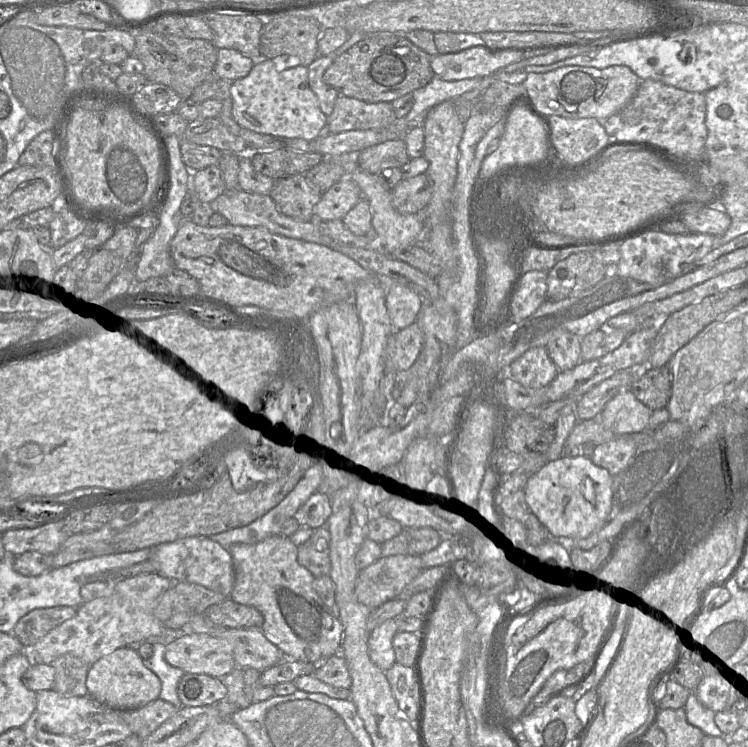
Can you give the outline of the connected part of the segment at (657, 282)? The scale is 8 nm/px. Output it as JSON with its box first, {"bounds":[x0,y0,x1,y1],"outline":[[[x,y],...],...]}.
{"bounds":[617,227,715,286],"outline":[[[649,227],[622,242],[617,272],[653,286],[660,286],[676,279],[688,266],[712,251],[715,248],[713,241],[714,235],[711,234],[670,234]]]}

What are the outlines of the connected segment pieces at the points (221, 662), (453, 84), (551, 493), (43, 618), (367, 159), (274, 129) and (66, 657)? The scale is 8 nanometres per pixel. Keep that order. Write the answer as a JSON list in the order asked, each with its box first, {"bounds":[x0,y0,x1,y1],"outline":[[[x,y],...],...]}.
[{"bounds":[164,634,236,678],"outline":[[[185,634],[165,645],[164,658],[189,674],[223,678],[236,668],[232,645],[208,634]]]},{"bounds":[406,74,481,130],"outline":[[[434,74],[427,85],[412,92],[414,104],[410,112],[406,115],[406,120],[409,122],[409,130],[417,126],[422,126],[429,109],[441,102],[453,100],[477,88],[481,79],[470,78],[446,81]]]},{"bounds":[525,457,613,539],"outline":[[[561,457],[546,462],[530,474],[525,499],[529,510],[556,538],[583,539],[597,532],[607,521],[612,505],[613,476],[605,468],[595,465],[590,457]]]},{"bounds":[12,606,76,650],"outline":[[[69,606],[37,608],[18,620],[12,634],[20,641],[24,649],[29,650],[49,631],[73,618],[75,614],[76,608]]]},{"bounds":[358,138,408,174],"outline":[[[403,138],[382,142],[358,153],[359,167],[370,174],[377,174],[385,167],[402,168],[408,161],[407,146]]]},{"bounds":[231,55,328,141],"outline":[[[281,55],[255,64],[249,74],[231,83],[233,118],[243,128],[284,138],[302,138],[315,141],[328,123],[315,93],[308,82],[308,68],[298,64],[280,70],[290,58]]]},{"bounds":[50,654,88,697],"outline":[[[64,654],[53,660],[50,665],[55,669],[52,690],[68,697],[88,695],[85,685],[88,663],[74,655]]]}]

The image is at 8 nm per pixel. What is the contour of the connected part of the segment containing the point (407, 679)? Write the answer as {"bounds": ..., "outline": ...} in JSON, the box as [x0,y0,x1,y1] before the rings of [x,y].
{"bounds":[385,662,418,724],"outline":[[[395,662],[385,672],[385,676],[398,708],[413,724],[417,711],[418,693],[411,667]]]}

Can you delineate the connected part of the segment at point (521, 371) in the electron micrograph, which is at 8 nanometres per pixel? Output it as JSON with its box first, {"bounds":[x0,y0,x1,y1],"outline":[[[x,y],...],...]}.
{"bounds":[508,347,559,389],"outline":[[[534,347],[515,359],[508,367],[509,374],[526,387],[541,389],[559,373],[546,347]]]}

